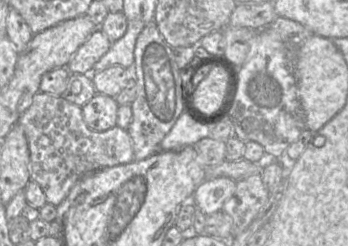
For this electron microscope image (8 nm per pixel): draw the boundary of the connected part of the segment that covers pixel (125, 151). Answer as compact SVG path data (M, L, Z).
M38 92L31 105L20 116L18 124L22 127L30 151L30 178L37 182L48 204L58 206L71 188L84 176L107 167L127 164L134 161L133 144L127 130L117 125L107 131L96 132L87 127L82 116L82 107L68 102L62 96Z

